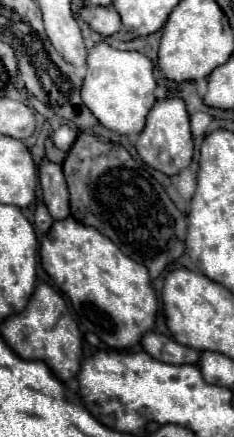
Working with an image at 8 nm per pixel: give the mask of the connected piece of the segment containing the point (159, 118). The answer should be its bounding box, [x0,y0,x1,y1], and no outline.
[137,99,193,175]

